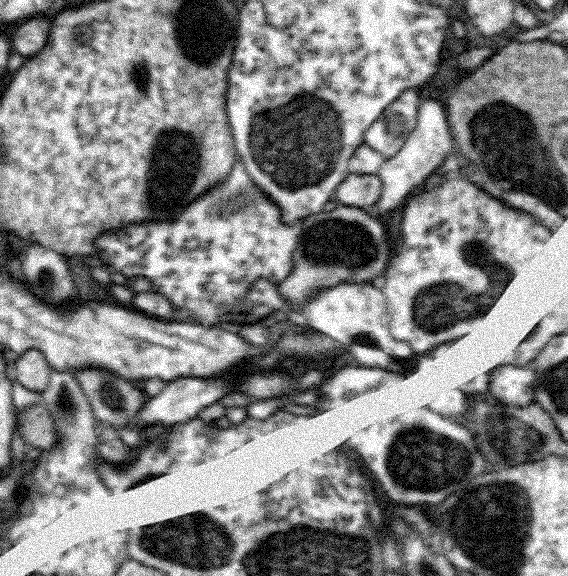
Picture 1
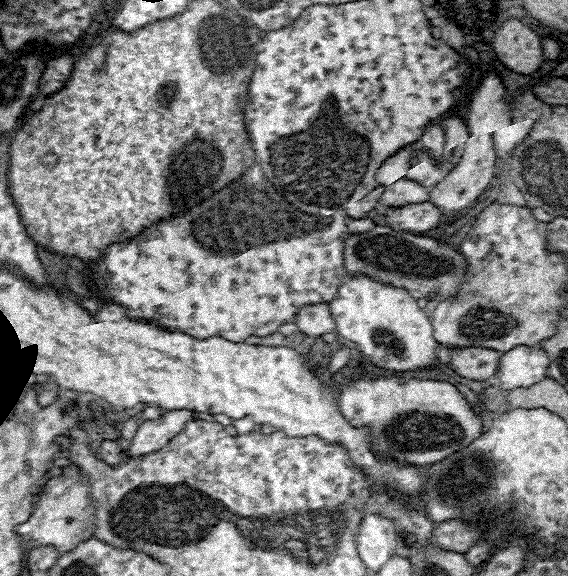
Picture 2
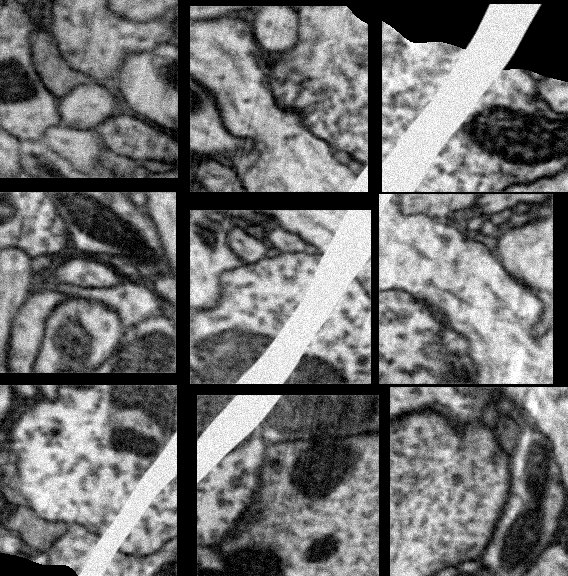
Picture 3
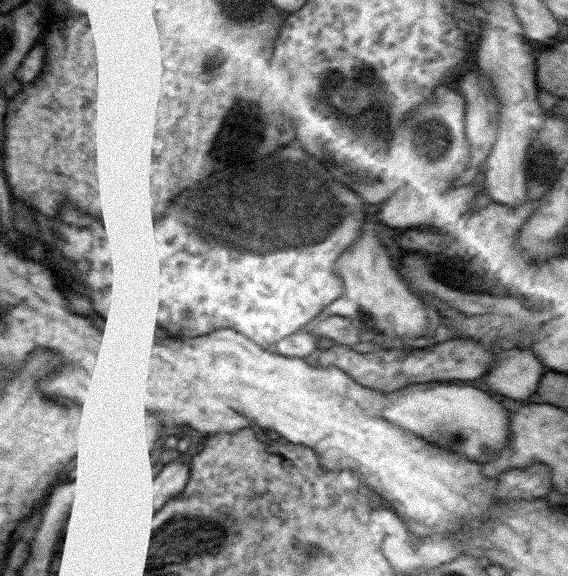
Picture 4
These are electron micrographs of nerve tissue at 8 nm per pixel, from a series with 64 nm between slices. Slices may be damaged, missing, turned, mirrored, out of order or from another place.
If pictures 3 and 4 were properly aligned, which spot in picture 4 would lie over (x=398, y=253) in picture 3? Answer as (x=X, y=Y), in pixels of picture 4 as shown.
(x=218, y=370)

